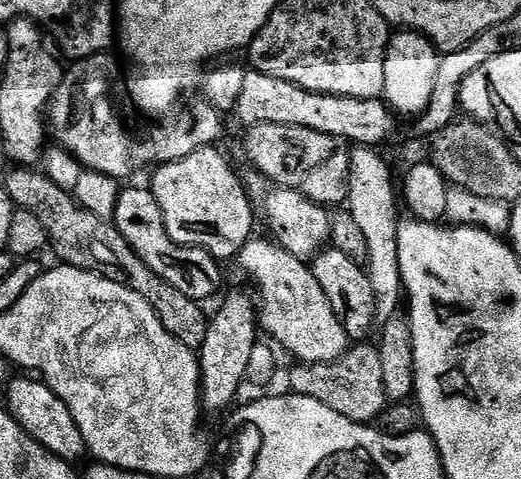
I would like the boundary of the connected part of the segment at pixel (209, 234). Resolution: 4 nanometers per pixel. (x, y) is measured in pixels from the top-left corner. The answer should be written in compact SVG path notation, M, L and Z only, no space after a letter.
M219 147L199 148L181 160L159 165L151 173L150 190L162 210L170 238L182 246L201 248L217 262L239 257L245 244L253 239L252 204L248 192L232 164Z

